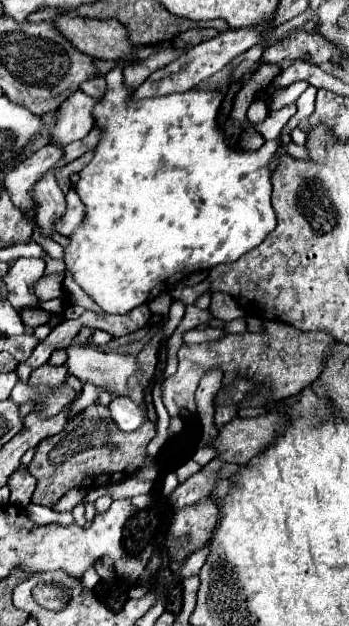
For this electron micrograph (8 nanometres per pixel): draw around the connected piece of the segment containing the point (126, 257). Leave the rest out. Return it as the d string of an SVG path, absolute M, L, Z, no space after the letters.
M115 67L113 71L109 71L109 75L105 75L107 81L107 89L105 95L101 95L99 103L93 107L93 119L95 119L95 129L101 129L101 139L97 143L97 147L93 149L93 159L89 165L85 165L79 173L79 183L75 185L75 191L79 193L83 205L85 205L85 217L81 221L81 225L69 235L69 245L63 249L63 261L67 265L67 271L71 271L75 283L105 311L111 315L125 315L129 311L133 311L135 307L153 301L157 295L169 291L173 287L173 283L181 281L185 275L201 271L201 269L211 269L215 265L221 263L233 263L237 261L241 255L249 253L251 249L255 249L257 245L263 243L263 239L275 229L277 225L277 213L273 209L271 203L271 181L269 181L269 161L273 159L275 151L278 149L278 143L282 139L285 132L291 131L298 126L298 123L308 118L315 109L315 99L317 88L309 86L296 101L297 113L290 119L288 124L283 128L281 135L274 140L267 141L267 147L261 147L257 151L235 151L225 143L225 133L219 129L217 123L217 115L219 115L219 107L223 101L221 91L209 91L209 89L191 89L185 93L171 93L165 97L153 97L153 99L141 99L135 101L133 99L133 91L131 87L125 87L125 79L123 79L123 69Z

